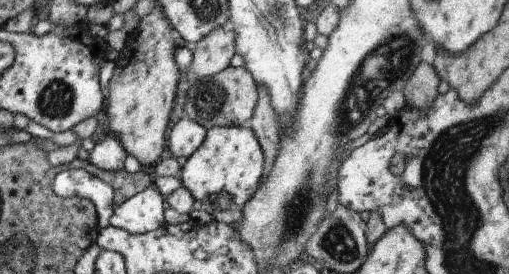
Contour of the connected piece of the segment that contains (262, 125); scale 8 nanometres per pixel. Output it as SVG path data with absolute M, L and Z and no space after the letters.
M262 85L257 87L257 102L255 103L250 119L247 119L246 128L250 129L260 145L264 159L264 171L262 171L261 179L264 181L266 175L272 169L274 157L278 153L278 135L280 133L279 122L274 117L274 111L270 107L270 97L266 93L266 89Z

